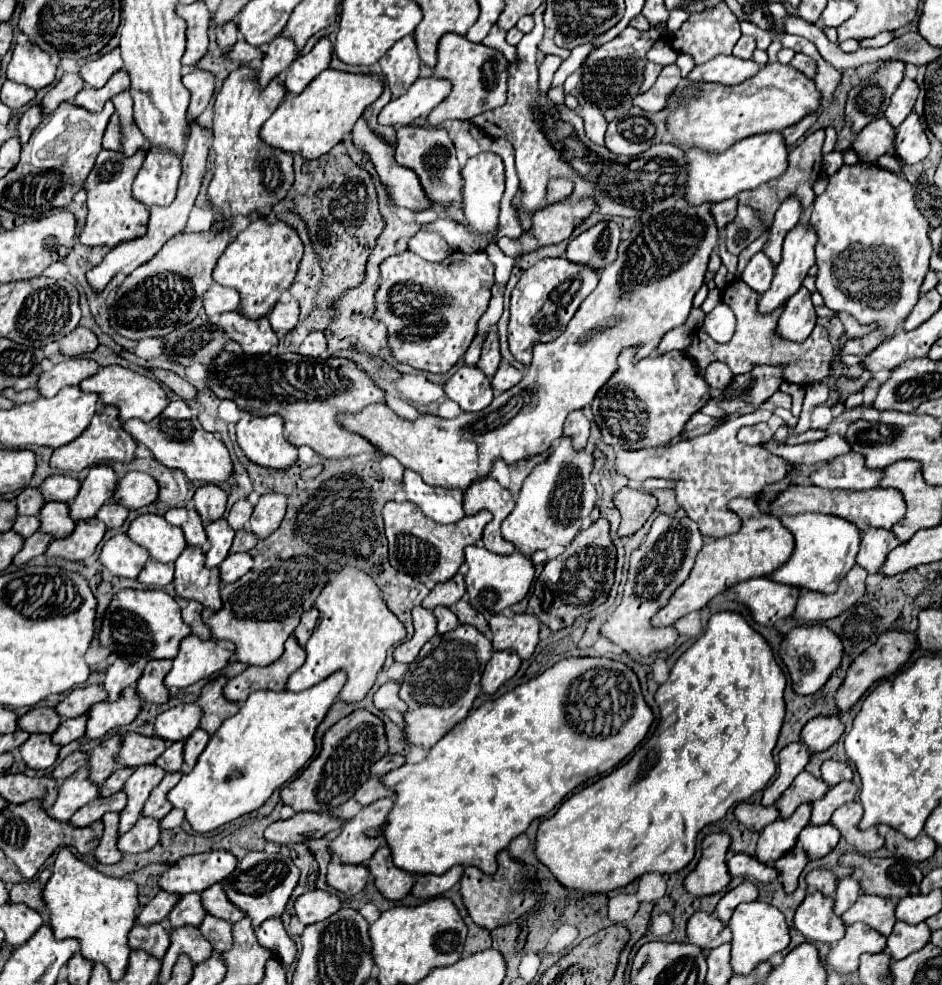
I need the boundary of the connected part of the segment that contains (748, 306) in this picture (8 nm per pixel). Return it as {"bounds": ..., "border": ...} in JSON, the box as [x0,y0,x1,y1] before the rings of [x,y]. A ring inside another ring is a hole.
{"bounds":[684,280,832,384],"border":[[[742,280],[732,282],[726,290],[724,290],[724,302],[730,306],[730,310],[736,316],[736,332],[732,336],[732,340],[728,344],[718,344],[714,342],[704,328],[696,328],[694,330],[694,338],[692,344],[684,350],[684,354],[700,368],[704,370],[710,362],[724,362],[730,366],[732,374],[744,374],[750,372],[754,366],[782,366],[784,368],[784,378],[788,382],[794,384],[814,384],[814,382],[824,382],[830,370],[830,360],[832,360],[832,344],[828,342],[828,334],[824,328],[816,328],[804,342],[788,342],[776,336],[776,320],[782,312],[782,308],[778,308],[776,312],[762,316],[758,314],[758,294],[754,290],[750,290]]]}

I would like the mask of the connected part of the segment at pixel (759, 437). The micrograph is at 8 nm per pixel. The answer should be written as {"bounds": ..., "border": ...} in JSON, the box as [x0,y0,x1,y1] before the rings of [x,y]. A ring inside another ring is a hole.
{"bounds":[738,422,772,444],"border":[[[766,422],[754,424],[754,426],[744,426],[738,430],[738,440],[744,444],[766,444],[772,438],[772,430]]]}

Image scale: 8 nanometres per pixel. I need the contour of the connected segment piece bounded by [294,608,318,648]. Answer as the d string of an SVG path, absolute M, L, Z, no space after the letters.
M312 608L310 612L306 612L306 614L302 616L302 620L300 620L300 624L298 624L296 632L294 632L294 636L296 636L296 640L298 640L298 644L300 644L302 648L306 646L312 630L314 630L314 626L316 626L316 620L318 620L318 610L316 610L316 608Z

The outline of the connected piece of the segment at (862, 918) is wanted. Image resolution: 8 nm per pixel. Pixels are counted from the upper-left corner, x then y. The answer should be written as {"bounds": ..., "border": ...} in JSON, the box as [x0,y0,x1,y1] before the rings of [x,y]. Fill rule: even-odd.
{"bounds":[842,894,896,936],"border":[[[860,894],[856,904],[842,914],[842,920],[846,924],[864,922],[870,928],[876,928],[880,934],[888,936],[892,932],[894,924],[896,924],[894,908],[896,908],[896,900],[888,900],[888,898],[882,898],[882,896],[870,896],[870,894]]]}

